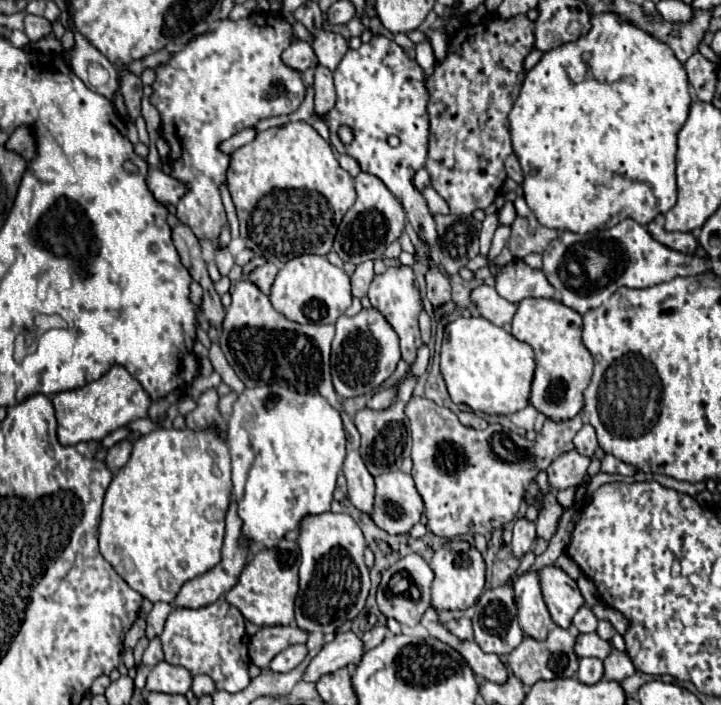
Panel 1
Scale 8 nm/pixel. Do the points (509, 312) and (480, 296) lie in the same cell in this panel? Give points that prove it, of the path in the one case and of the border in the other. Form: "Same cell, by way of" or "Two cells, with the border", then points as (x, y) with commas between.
Same cell, by way of (485, 303)

